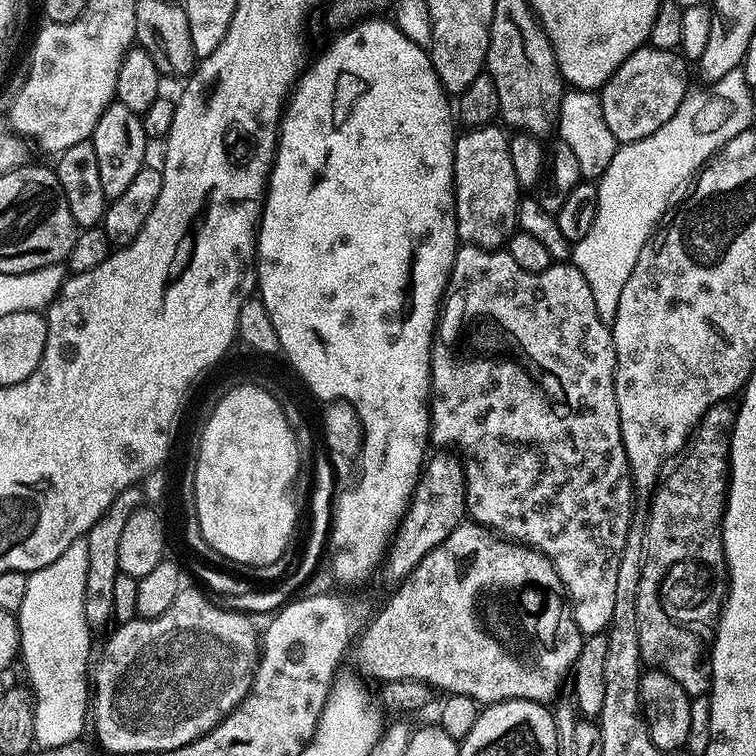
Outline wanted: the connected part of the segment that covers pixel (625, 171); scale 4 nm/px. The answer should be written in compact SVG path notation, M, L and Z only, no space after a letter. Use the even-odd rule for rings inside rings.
M740 68L722 74L722 78L711 81L705 88L708 89L700 93L689 91L674 118L658 126L654 134L638 142L619 145L614 158L610 158L610 166L606 166L596 184L598 214L594 214L594 226L590 226L586 238L575 241L570 260L582 278L586 278L586 286L590 286L590 294L594 296L594 310L598 310L603 324L611 325L618 314L622 286L626 286L626 278L630 278L638 254L677 193L726 146L726 142L753 127L753 89Z

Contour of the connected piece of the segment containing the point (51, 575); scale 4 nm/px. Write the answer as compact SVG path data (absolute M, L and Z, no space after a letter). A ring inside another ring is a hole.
M81 538L66 546L50 566L28 573L26 595L18 613L19 659L22 664L24 660L27 683L34 697L32 738L41 749L66 746L81 739L85 735L84 723L90 720L90 661L93 659L94 632L86 622L84 609L89 566L86 539Z

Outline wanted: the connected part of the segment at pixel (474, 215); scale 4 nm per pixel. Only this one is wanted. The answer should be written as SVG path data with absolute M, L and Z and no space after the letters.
M496 122L485 124L483 127L469 127L457 135L452 187L456 198L456 235L464 244L500 250L507 245L512 233L517 231L516 212L520 208L522 189L518 178L514 178L514 165L510 163L509 139L509 133Z

